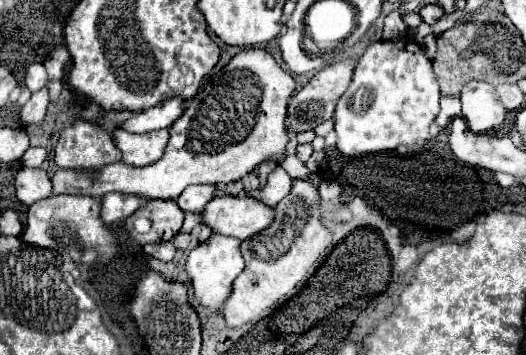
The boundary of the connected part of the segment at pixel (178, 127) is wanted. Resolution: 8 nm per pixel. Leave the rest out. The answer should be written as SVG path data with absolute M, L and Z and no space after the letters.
M246 48L240 50L218 74L214 74L212 80L208 80L188 104L184 114L170 126L170 142L168 152L158 160L156 164L148 168L132 168L124 162L108 164L102 172L64 172L62 168L56 170L52 176L54 194L84 194L100 198L108 192L122 192L122 194L138 194L148 196L152 200L156 198L170 198L176 200L184 188L192 184L228 184L234 180L244 178L248 172L252 172L258 164L274 158L274 156L286 156L288 146L288 130L284 126L286 118L286 104L288 98L294 92L294 78L284 72L270 52L264 48Z

